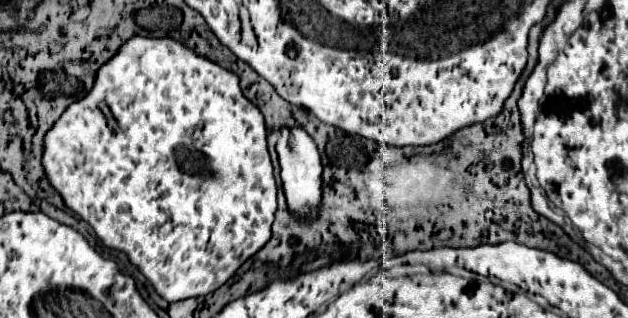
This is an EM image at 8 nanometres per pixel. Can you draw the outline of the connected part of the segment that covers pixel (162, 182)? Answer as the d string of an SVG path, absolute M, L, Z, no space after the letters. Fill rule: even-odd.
M133 35L127 43L123 43L123 47L119 47L119 51L107 63L103 63L103 67L99 67L91 91L83 99L71 103L71 107L67 107L67 111L63 111L63 115L55 121L51 131L47 131L43 139L41 163L47 181L57 189L65 205L73 209L81 219L85 219L107 247L125 251L131 263L139 267L139 271L151 281L155 291L165 301L181 301L219 289L251 255L255 255L271 239L271 225L277 209L277 187L267 149L267 129L263 113L241 93L239 77L233 71L211 63L203 55L199 57L199 53L195 53L191 47L175 39L147 39L141 35ZM101 101L109 101L111 115L115 117L119 131L113 131L107 115L99 109Z

